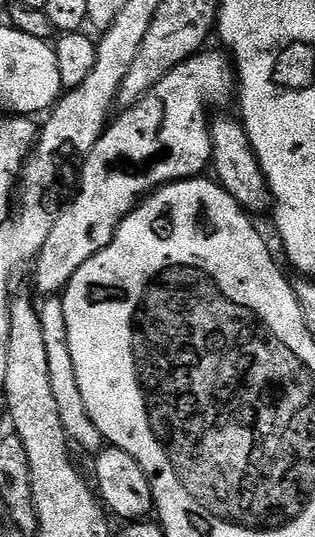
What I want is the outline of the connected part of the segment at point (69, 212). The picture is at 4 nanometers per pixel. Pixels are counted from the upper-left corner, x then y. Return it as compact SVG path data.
M201 50L190 59L182 61L178 67L166 74L166 78L162 78L162 82L158 82L145 96L141 96L136 105L123 109L119 113L121 116L117 115L109 123L100 135L100 141L88 151L82 161L84 169L80 172L80 189L64 209L59 209L54 230L50 230L46 246L42 246L34 261L36 273L32 280L41 292L41 297L52 298L63 293L70 278L74 278L74 274L78 274L78 270L86 266L86 262L90 262L94 254L101 252L112 241L120 223L145 196L166 184L199 177L203 173L200 171L211 165L212 129L208 108L220 108L231 100L233 103L238 81L233 61L223 51L208 51Z

